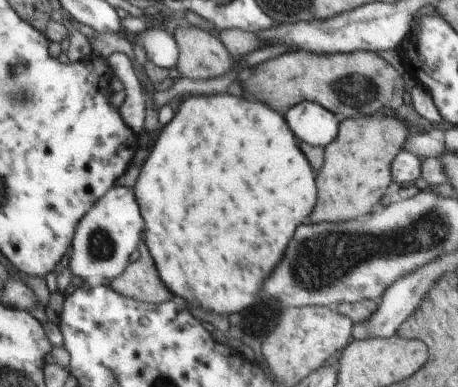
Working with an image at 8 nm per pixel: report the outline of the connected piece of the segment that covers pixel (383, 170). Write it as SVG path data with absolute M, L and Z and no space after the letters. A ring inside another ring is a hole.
M400 112L398 115L385 118L381 115L356 115L354 117L348 117L339 123L340 126L340 134L336 136L336 140L330 144L330 146L326 146L326 158L324 158L324 166L322 166L322 170L318 172L318 176L316 176L316 188L320 190L320 194L318 194L318 204L316 204L316 208L314 208L314 212L312 212L312 216L310 216L310 220L316 223L339 223L342 221L346 221L348 219L355 219L362 215L366 215L374 212L374 209L379 207L379 202L382 196L386 194L386 190L388 190L388 186L393 181L391 177L391 164L393 158L403 150L404 144L408 141L408 127L406 121L402 117L402 113Z

